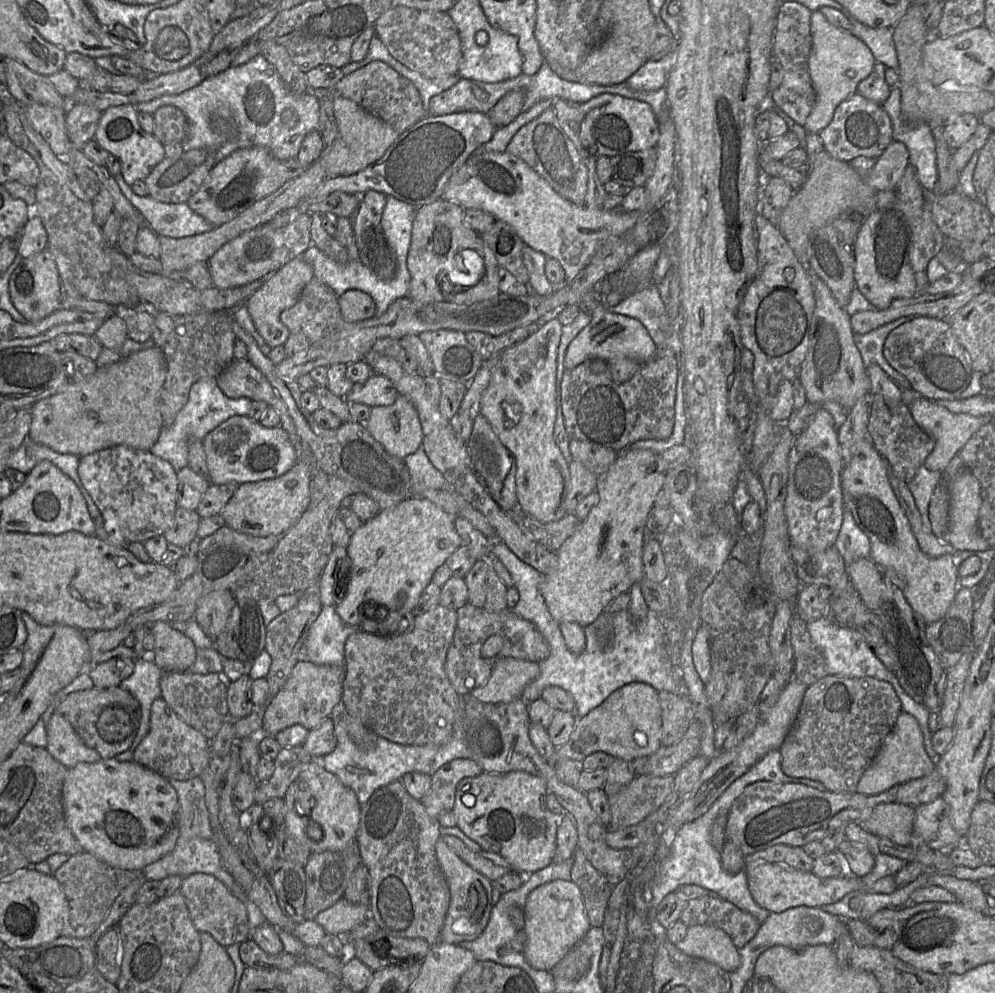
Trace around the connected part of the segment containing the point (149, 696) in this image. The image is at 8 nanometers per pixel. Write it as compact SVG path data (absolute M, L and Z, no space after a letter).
M150 656L140 657L135 659L133 673L119 684L119 687L130 692L141 706L139 729L129 750L135 750L149 731L151 706L155 699L162 697L160 680L164 673Z

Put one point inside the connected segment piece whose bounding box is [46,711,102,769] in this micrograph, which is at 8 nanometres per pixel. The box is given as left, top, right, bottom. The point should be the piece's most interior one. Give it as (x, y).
(63, 743)

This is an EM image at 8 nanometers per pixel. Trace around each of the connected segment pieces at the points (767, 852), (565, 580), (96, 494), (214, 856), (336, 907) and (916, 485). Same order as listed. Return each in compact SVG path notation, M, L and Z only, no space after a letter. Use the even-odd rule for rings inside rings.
M774 845L744 856L744 867L750 863L779 863L795 870L811 872L814 859L802 847Z
M649 449L629 450L619 455L606 473L598 476L595 490L599 494L599 502L556 552L556 568L542 577L541 593L550 614L558 624L574 622L582 627L592 624L613 599L627 592L635 583L641 584L649 611L656 615L663 626L666 621L672 620L672 600L667 585L645 578L643 567L643 545L649 535L645 525L665 478L665 473L659 472L655 467L658 454Z
M116 445L80 457L78 475L82 485L99 509L94 519L98 538L115 546L126 547L132 542L144 542L156 535L164 534L173 524L177 505L177 471L166 460L150 451Z
M200 777L188 780L168 779L177 792L179 801L179 837L174 849L159 860L147 865L141 874L147 880L161 881L171 875L182 877L194 873L211 874L221 880L246 907L248 913L249 939L253 939L258 926L266 922L257 905L248 897L245 890L226 870L214 840L209 812L205 801L205 787Z
M342 897L328 909L319 912L314 921L322 926L326 934L345 936L368 917L369 905L350 903Z
M923 464L907 484L921 515L922 527L928 533L933 533L929 519L930 499L942 478L943 472L929 470Z

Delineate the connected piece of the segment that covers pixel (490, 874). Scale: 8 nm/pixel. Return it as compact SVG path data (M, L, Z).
M441 835L448 847L470 865L474 870L495 881L501 876L513 871L509 862L501 855L481 850L470 850L459 838L452 835Z

